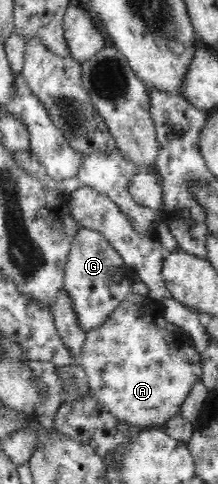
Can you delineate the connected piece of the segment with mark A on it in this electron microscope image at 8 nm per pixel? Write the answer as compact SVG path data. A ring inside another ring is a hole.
M134 293L127 296L99 328L86 333L80 361L88 378L90 395L118 420L142 428L163 428L171 418L180 417L180 406L192 384L202 380L201 353L195 349L193 339L183 329L163 318L164 311L164 302L155 302Z

